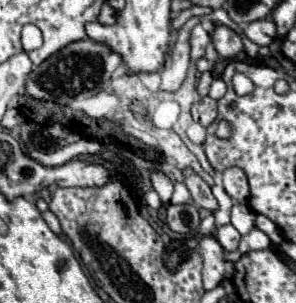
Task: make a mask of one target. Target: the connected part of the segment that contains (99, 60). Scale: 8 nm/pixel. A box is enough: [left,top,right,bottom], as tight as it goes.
[26,38,122,104]

